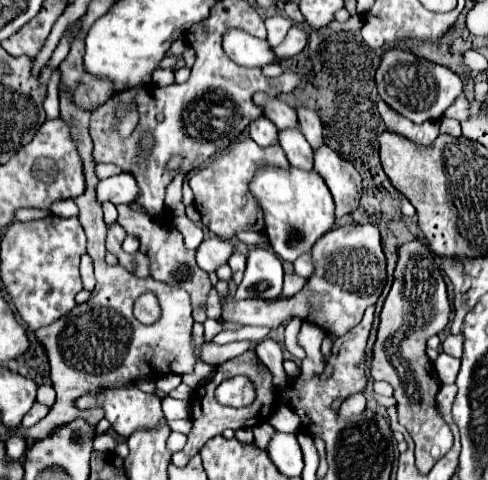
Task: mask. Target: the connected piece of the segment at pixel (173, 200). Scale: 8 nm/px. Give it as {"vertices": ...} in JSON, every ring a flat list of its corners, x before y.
{"vertices":[[177,173,177,175,173,177,173,181,169,183,169,187,167,187,167,197,165,197,165,201,167,201,167,209,169,209,173,215,183,215,183,213,185,213,185,207,183,207,183,203,181,203,181,183,183,183,183,179,185,179,185,175,183,175,183,173]]}

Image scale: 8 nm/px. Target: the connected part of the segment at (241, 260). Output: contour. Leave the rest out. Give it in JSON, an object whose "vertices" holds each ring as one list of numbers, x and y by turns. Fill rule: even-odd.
{"vertices":[[233,253,231,259,229,259,229,265,231,265,231,269,233,269,233,281,235,281,235,285,239,285,243,279,245,263,247,263,247,257,241,255,241,253]]}

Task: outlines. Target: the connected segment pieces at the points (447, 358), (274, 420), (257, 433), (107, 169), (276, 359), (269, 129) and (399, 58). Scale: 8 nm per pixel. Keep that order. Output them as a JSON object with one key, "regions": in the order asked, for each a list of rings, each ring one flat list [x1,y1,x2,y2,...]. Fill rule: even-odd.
{"regions":[[[439,353,439,357,433,361,433,365,435,365,435,369,437,369,437,375,439,375,439,379,441,379,441,385,451,385,451,383,455,383,455,379,457,379,457,373,459,373,459,359,455,359,455,357,451,357,451,355,447,355,447,353]],[[281,405,281,409,277,409,277,413,273,413,273,417,269,419,269,423,277,429,277,431,289,431,289,433,299,433,301,431,301,421,295,415,295,411,291,411,289,405]],[[267,422,259,424,253,428,254,442,253,445,257,449,265,449,265,445,269,443,269,437,275,433,275,429]],[[99,164,95,167,95,173,99,180,105,179,107,177,117,175,123,172,121,168,113,164]],[[265,339,255,347,259,359,269,367,269,371,273,373,273,381,277,381,277,389,283,391,287,387,285,383,285,369,283,369,283,345,273,341,273,339]],[[257,117,249,125,249,135,261,147,267,147,267,145,275,145,277,143,277,127,267,117]],[[389,49,383,53,379,69,377,69,377,89,381,99,401,113,403,117,411,119,413,123,425,123,425,121,437,121,443,117,447,107,455,103,455,99,463,93,463,81,457,73,453,73,449,67,437,65,427,59,419,59,417,55,405,51,405,49]]]}

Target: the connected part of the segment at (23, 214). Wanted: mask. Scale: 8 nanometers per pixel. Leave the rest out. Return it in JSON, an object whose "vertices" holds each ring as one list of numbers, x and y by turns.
{"vertices":[[17,209,15,221,33,221,33,219,41,219,47,215,51,215,51,211,47,209]]}

